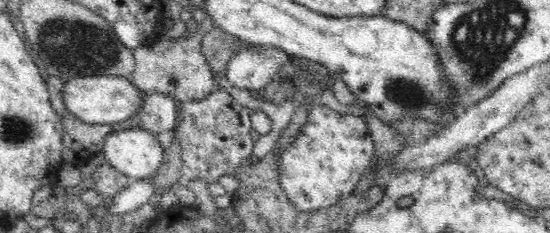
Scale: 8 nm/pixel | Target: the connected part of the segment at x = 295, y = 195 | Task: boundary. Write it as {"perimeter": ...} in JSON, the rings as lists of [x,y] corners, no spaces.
{"perimeter":[[[321,104],[315,105],[298,136],[280,153],[281,187],[301,213],[331,207],[360,188],[359,181],[371,164],[374,149],[371,131],[364,119],[337,113]]]}

